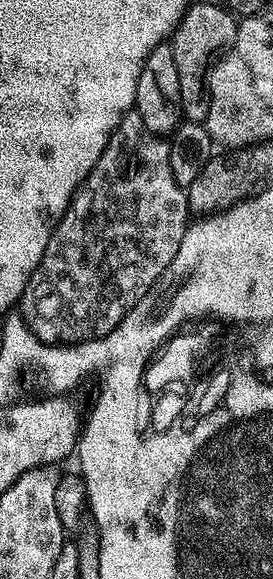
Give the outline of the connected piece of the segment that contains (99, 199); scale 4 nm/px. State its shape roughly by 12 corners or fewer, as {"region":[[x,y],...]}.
{"region":[[121,118],[17,305],[99,340],[189,227],[170,143]]}

